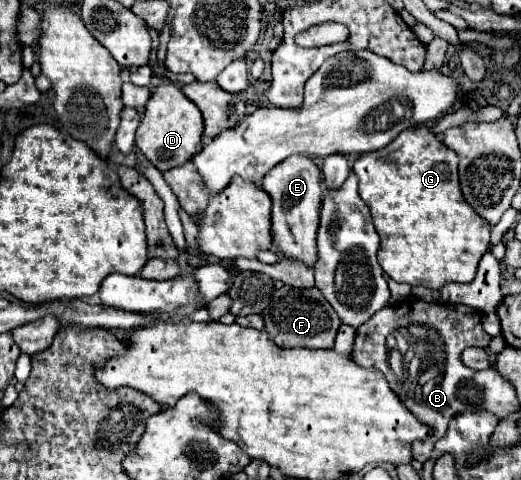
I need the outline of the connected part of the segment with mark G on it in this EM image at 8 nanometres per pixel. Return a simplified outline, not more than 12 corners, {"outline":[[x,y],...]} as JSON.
{"outline":[[427,127],[353,157],[397,283],[469,283],[491,227]]}

